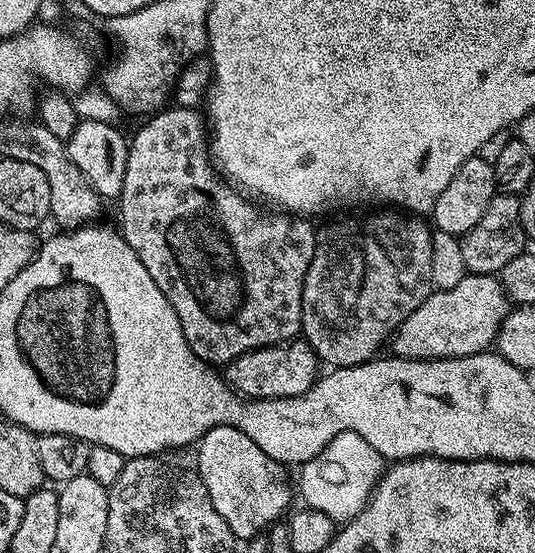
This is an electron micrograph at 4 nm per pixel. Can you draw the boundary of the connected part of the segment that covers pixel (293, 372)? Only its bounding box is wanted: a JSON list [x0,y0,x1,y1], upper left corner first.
[224,339,318,399]

